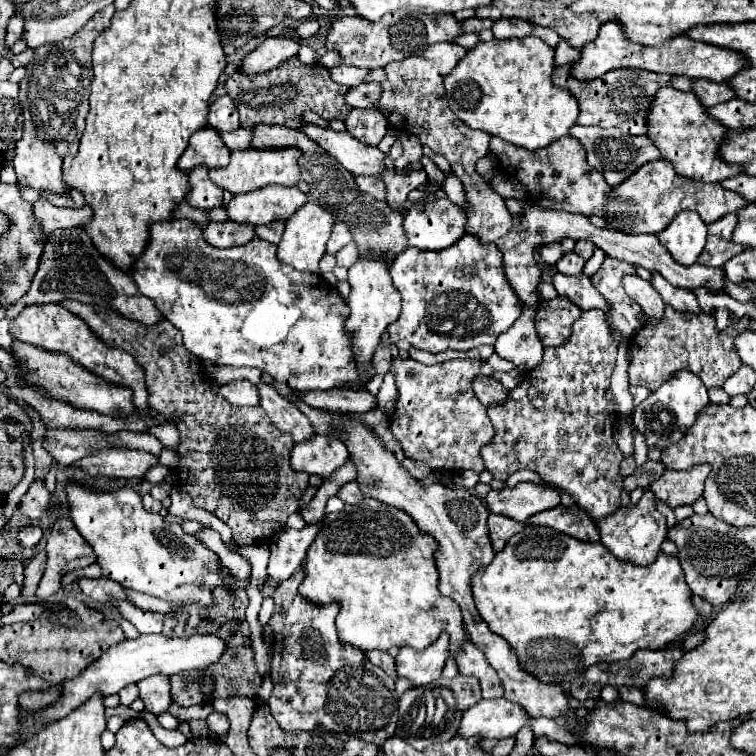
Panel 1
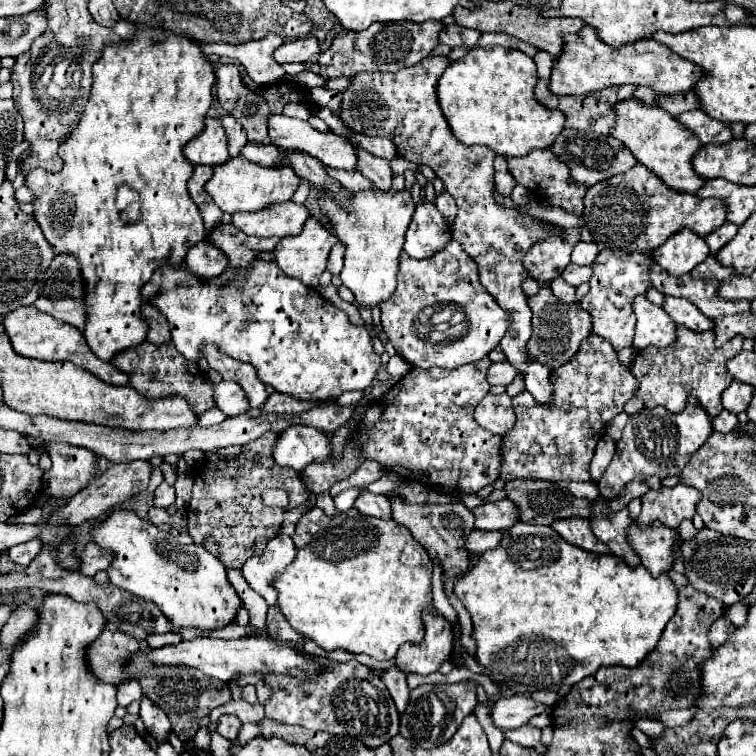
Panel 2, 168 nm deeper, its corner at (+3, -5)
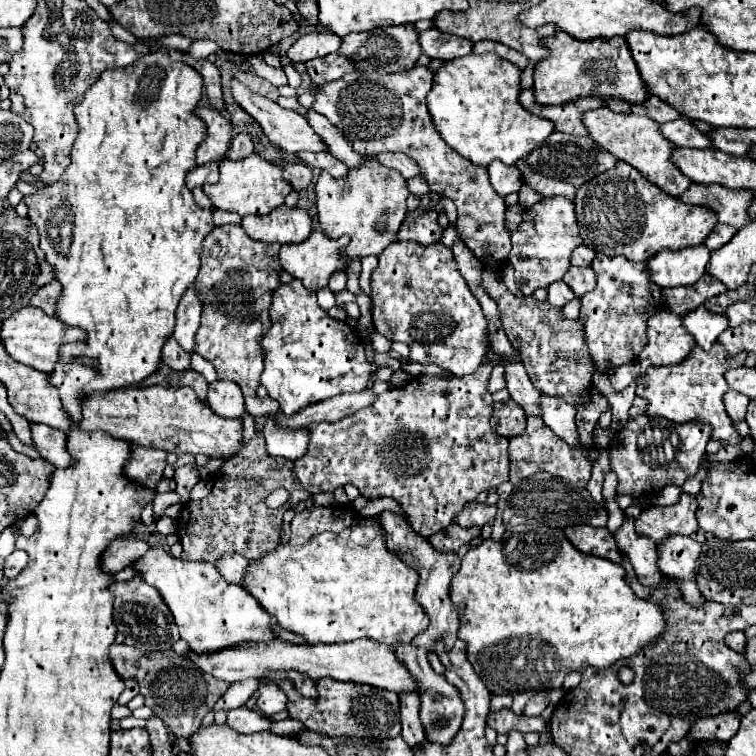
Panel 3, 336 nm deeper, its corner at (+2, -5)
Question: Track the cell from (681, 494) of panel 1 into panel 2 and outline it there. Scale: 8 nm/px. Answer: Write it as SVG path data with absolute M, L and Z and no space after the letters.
M683 483L673 489L663 487L661 491L649 491L641 497L643 509L635 523L641 529L647 529L653 525L653 521L659 521L665 527L677 529L683 519L693 519L695 505L699 499L701 493Z

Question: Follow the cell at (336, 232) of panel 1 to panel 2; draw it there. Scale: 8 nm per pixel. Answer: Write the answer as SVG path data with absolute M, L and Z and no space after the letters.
M335 243L333 249L331 249L331 255L329 255L329 261L327 261L327 271L333 273L333 275L339 275L341 273L341 267L343 267L343 251L345 247L341 243Z

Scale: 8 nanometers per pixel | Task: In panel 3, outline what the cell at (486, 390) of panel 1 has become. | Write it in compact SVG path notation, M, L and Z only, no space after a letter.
M514 399L498 401L494 403L490 425L492 425L492 431L502 437L516 437L526 427L526 415L522 407L514 403Z

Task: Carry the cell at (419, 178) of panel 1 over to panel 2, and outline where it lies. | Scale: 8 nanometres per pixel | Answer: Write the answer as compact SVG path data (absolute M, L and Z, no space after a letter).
M347 139L347 141L357 151L357 171L361 171L361 175L371 179L377 189L387 191L391 187L391 167L389 167L389 163L385 159L377 159L373 155L369 155L367 151L361 151L357 147L357 143L353 143L353 139Z

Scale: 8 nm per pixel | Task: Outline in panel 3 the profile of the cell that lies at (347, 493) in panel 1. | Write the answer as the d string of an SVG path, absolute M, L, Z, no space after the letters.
M382 511L378 521L386 531L386 543L388 543L390 551L402 553L402 559L406 563L410 563L420 575L420 581L418 581L414 597L422 605L426 615L430 617L430 625L422 635L416 635L416 639L412 643L416 647L424 647L428 653L432 653L436 641L440 641L440 643L444 643L444 649L450 651L454 641L456 641L456 633L458 633L458 609L460 607L454 607L454 603L450 601L448 585L450 585L450 581L454 577L454 571L458 571L458 567L460 567L460 559L456 557L456 553L442 555L442 553L434 551L434 547L430 547L430 543L426 539L422 539L412 527L406 525L406 521L402 517L398 517L392 511Z

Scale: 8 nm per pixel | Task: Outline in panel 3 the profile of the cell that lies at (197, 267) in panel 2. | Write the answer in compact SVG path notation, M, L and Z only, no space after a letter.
M192 283L178 303L176 327L174 327L174 339L188 353L194 351L194 335L200 327L200 313L202 313L200 293L198 293L198 287Z

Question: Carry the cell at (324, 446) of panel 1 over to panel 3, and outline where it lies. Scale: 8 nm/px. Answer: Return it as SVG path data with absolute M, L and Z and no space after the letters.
M266 423L264 427L264 439L268 453L274 457L284 457L290 461L296 461L306 455L308 443L310 443L310 431L308 429L290 429L282 431L274 427L274 423Z

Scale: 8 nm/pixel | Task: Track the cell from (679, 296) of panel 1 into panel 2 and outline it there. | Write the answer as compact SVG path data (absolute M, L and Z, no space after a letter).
M665 297L665 305L663 309L671 315L671 319L677 325L683 325L691 331L711 331L713 329L713 319L701 315L701 311L697 311L697 307L693 303L689 303L687 299L679 299L679 297Z

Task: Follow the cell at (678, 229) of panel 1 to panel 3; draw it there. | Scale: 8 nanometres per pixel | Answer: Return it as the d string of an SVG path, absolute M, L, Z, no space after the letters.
M704 245L684 247L682 251L660 251L648 259L650 279L658 287L694 285L706 271L710 251Z

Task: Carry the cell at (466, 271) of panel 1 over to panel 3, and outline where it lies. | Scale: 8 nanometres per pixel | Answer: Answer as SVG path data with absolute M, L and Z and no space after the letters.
M396 241L386 247L372 273L372 315L376 331L406 343L410 361L422 365L436 363L454 375L470 375L488 353L486 317L456 269L454 255L442 243L418 247Z

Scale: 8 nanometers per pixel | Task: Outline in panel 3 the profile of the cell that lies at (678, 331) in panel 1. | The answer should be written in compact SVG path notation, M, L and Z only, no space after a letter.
M714 343L714 347L708 353L700 345L696 345L682 363L648 367L646 373L636 379L636 395L648 401L646 415L664 417L674 423L704 421L712 425L714 439L722 439L728 445L740 445L740 435L734 431L732 419L724 409L724 393L728 391L724 373L726 369L730 369L730 365L738 365L732 359L734 357L730 357L720 343Z

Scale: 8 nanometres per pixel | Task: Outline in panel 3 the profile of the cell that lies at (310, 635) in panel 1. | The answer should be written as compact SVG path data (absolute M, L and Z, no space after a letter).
M324 677L316 683L318 697L308 699L295 689L291 680L283 679L278 685L288 697L288 703L286 703L288 715L300 721L306 729L314 733L322 733L328 737L350 735L350 737L368 737L368 739L392 739L400 735L398 693L362 685L362 683L336 681L336 679Z

